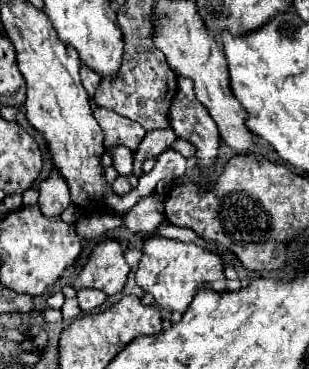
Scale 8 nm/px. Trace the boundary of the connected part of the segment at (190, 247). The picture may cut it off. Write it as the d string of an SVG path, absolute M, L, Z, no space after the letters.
M149 238L143 246L143 258L135 272L137 284L155 298L155 304L169 312L185 312L191 304L193 296L199 288L211 288L215 292L223 292L225 274L221 258L213 252L207 252L195 244L185 244L169 238Z

